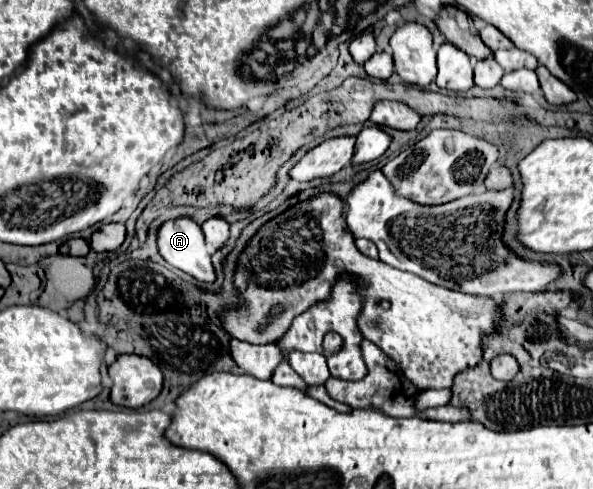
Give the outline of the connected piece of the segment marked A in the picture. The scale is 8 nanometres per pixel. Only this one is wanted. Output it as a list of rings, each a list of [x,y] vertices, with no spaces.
[[[179,217],[163,223],[157,229],[157,247],[169,265],[193,275],[199,281],[215,279],[205,235],[201,225],[193,219]]]

